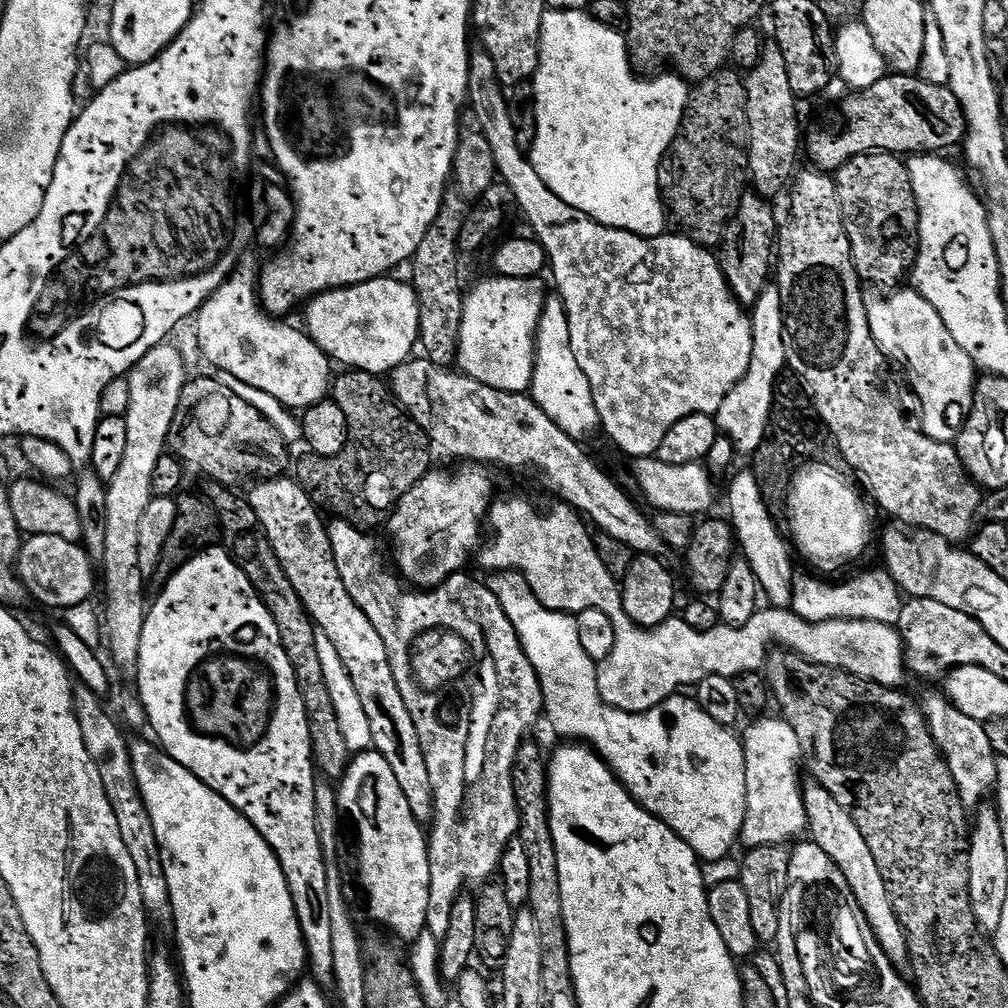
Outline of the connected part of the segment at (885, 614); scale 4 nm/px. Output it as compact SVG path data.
M878 568L838 585L799 573L793 580L790 608L804 621L810 621L812 624L820 621L856 620L881 622L883 625L897 627L904 605L903 593L892 576L887 569Z

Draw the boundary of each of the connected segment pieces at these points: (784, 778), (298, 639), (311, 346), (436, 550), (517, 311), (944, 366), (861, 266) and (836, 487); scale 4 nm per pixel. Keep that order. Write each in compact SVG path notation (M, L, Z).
M766 717L755 719L757 722L747 730L747 739L742 742L746 762L746 818L740 840L750 850L764 845L787 845L796 836L805 835L808 829L802 779L797 770L803 761L798 734L783 717Z
M215 482L205 483L203 499L212 505L216 518L220 522L220 536L224 551L231 554L250 578L260 601L270 610L274 618L274 626L278 626L278 638L282 642L282 650L286 650L286 658L290 658L290 666L294 666L294 678L298 682L298 694L302 694L302 706L306 706L306 722L310 726L310 742L312 743L312 759L321 777L332 782L344 778L344 771L350 763L350 753L342 738L342 730L338 727L338 714L334 714L334 701L330 698L330 690L326 687L326 674L322 671L322 658L318 658L317 627L308 617L302 606L302 598L290 586L290 578L282 570L278 562L278 554L274 554L274 546L266 538L264 528L258 522L258 514L248 505L243 495L235 496L235 491Z
M248 264L244 268L236 265L226 282L202 305L196 318L197 349L215 371L234 374L238 382L271 394L289 410L309 408L329 395L334 379L333 361L308 337L307 331L291 328L284 324L288 322L277 322L266 315L258 295L258 272L248 268Z
M462 466L458 472L436 472L430 470L405 494L387 517L388 532L392 535L392 544L396 547L395 571L409 585L420 590L436 588L451 576L463 573L468 559L481 547L480 527L486 524L489 508L494 503L492 496L492 480L485 469L480 466Z
M496 276L467 289L462 310L455 367L499 392L527 393L536 369L536 331L544 313L546 293L539 279Z
M896 290L891 294L872 294L876 296L869 295L865 299L864 305L868 311L868 321L870 330L874 334L874 342L878 342L878 346L889 361L897 360L908 371L908 380L916 391L917 402L920 403L919 427L930 438L943 444L952 444L960 436L964 423L968 421L978 369L972 363L970 354L966 354L966 350L962 350L962 346L954 342L950 330L946 330L946 322L938 318L938 310L934 310L934 306L930 306L930 302L926 302L926 298L922 298L915 290L900 291L904 290Z
M867 152L834 174L844 229L850 238L852 264L865 285L892 290L909 279L916 262L920 219L907 163L890 152Z
M824 462L805 463L794 475L788 495L788 523L799 550L824 572L834 572L856 559L870 540L870 520L849 478Z

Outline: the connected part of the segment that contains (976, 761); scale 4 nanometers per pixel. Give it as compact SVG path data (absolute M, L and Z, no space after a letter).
M936 690L922 700L922 711L928 720L932 741L938 746L938 750L944 756L944 761L950 766L950 774L954 774L954 782L958 786L960 801L965 809L972 810L983 805L988 794L996 787L996 762L997 755L990 746L990 742L984 738L984 724L978 720L971 720L964 716L962 710L958 710L950 703L943 691Z

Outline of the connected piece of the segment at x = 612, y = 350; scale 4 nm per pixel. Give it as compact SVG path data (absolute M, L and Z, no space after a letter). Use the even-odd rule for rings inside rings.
M483 50L473 51L471 53L470 59L468 61L468 99L467 103L470 105L470 111L478 118L478 122L482 122L482 130L486 134L486 139L490 142L490 150L494 150L494 162L496 163L496 171L498 173L499 179L503 183L507 184L508 189L512 191L512 198L515 204L515 207L518 209L520 207L520 212L524 215L524 220L526 223L532 227L531 235L535 239L539 240L540 245L544 247L545 257L550 261L550 272L552 268L552 280L556 283L556 288L558 291L558 298L564 303L564 309L566 310L566 318L570 322L570 346L574 350L574 358L578 358L578 366L582 366L582 374L586 374L586 382L590 382L590 390L594 394L594 406L598 410L598 418L600 419L600 428L602 432L605 432L626 455L632 456L631 458L639 458L641 456L655 456L658 446L662 446L662 438L666 434L666 430L670 430L670 426L674 426L674 422L682 422L682 418L686 418L690 414L697 412L698 414L706 414L707 416L712 416L713 414L720 409L722 402L726 398L726 394L730 394L730 390L734 390L734 386L739 380L746 374L746 370L750 366L750 354L754 348L754 342L752 338L752 317L747 311L740 305L740 303L734 299L732 296L732 291L730 286L726 282L726 278L722 274L720 269L719 259L715 255L712 256L707 247L695 244L694 241L689 240L687 236L683 234L675 234L676 236L671 236L671 234L665 234L663 236L639 236L638 234L630 234L626 230L618 230L617 228L607 228L604 224L599 224L594 218L590 218L586 214L582 214L582 210L574 210L574 206L566 206L566 202L562 202L562 198L558 198L558 194L554 194L550 190L550 186L546 186L546 182L542 182L542 178L538 178L538 170L534 170L531 159L522 151L518 146L517 135L515 134L514 125L511 121L512 110L508 106L508 100L506 97L505 89L500 83L498 74L494 70L494 62L490 58L490 54Z

